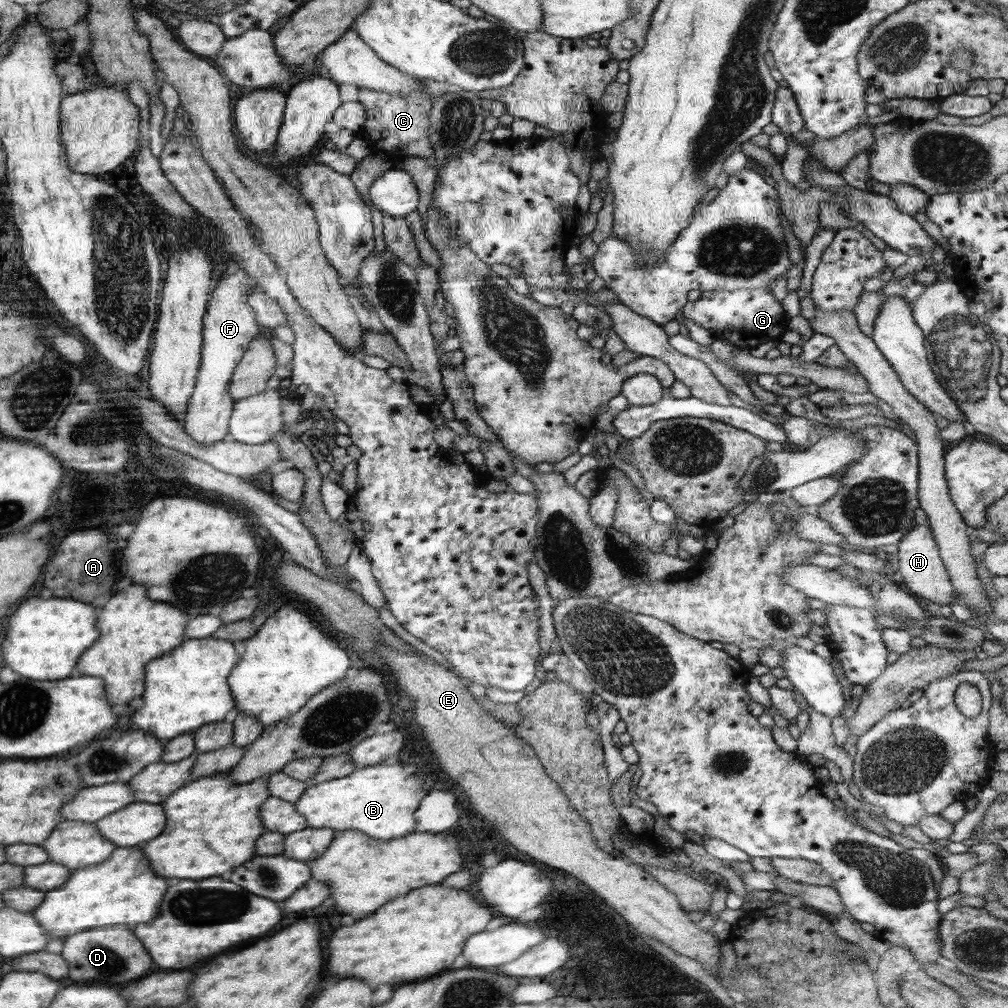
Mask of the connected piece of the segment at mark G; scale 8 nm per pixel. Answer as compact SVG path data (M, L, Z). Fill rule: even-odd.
M766 289L702 291L698 300L686 302L682 307L682 314L686 321L707 329L716 339L730 342L738 349L749 350L770 341L780 341L789 321L782 302L774 297L772 290Z

